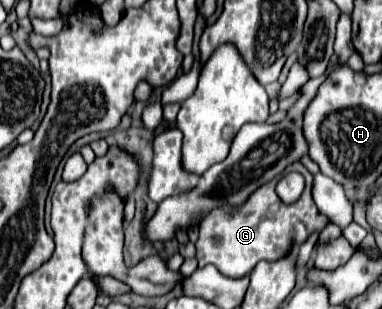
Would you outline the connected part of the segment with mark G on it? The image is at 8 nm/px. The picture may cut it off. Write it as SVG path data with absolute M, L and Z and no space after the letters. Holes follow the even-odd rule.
M295 162L293 166L289 166L289 170L285 170L285 174L279 174L277 178L273 178L273 182L267 182L265 186L261 186L261 190L255 190L253 192L253 198L249 198L249 202L245 202L245 206L241 208L241 210L237 210L237 214L233 214L233 218L229 218L229 214L221 214L221 210L213 210L213 214L209 214L209 218L205 218L205 222L201 222L201 226L199 226L199 240L197 240L197 260L199 260L199 266L203 268L203 266L207 266L207 264L213 264L223 276L227 276L227 278L243 278L243 276L247 276L253 268L255 268L255 264L257 262L261 262L261 260L267 260L267 262L275 262L275 260L281 260L281 258L285 258L295 246L301 246L313 232L321 232L327 224L329 224L329 218L327 216L323 216L319 210L317 210L317 206L315 206L315 202L313 202L313 196L311 196L311 188L313 188L313 176L309 174L309 170L301 164L301 162ZM289 172L299 172L299 174L303 174L305 176L305 190L303 190L303 196L295 202L295 204L283 204L281 200L279 200L279 196L277 196L277 192L275 192L275 186L277 186L277 182L285 176L285 174L289 174Z

